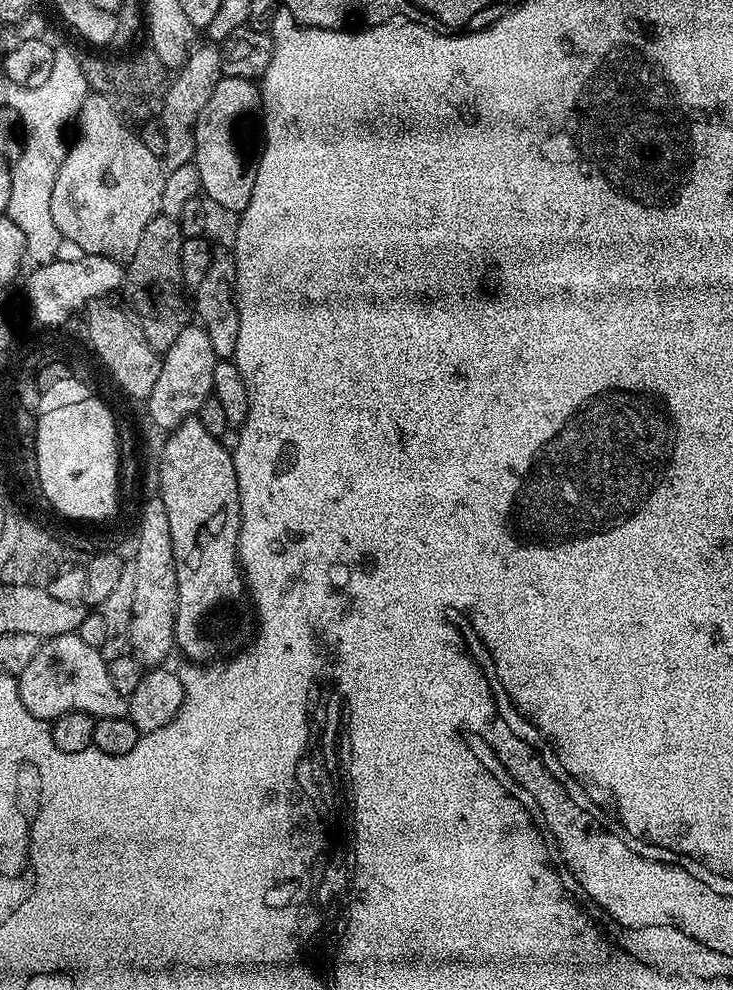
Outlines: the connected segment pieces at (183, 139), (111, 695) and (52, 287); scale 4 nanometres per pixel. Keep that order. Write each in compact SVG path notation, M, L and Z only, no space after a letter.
M204 42L204 45L193 47L188 53L184 67L175 73L172 85L168 88L168 93L164 96L164 105L159 105L158 119L165 130L166 152L163 157L163 163L173 164L182 167L192 164L196 158L196 143L192 131L196 129L198 114L202 114L202 106L214 94L214 86L218 86L222 75L220 67L222 58L220 57L219 47L211 43Z
M79 634L71 636L55 636L52 640L45 640L40 645L38 654L30 661L30 666L22 670L18 677L20 697L30 710L40 720L53 721L67 712L88 712L91 716L101 720L106 718L125 718L128 714L128 701L114 688L109 672L109 661L100 654L100 649L86 646Z
M76 254L73 260L57 258L48 264L33 267L28 276L28 285L22 292L23 299L32 299L30 305L40 320L56 323L64 320L72 308L77 305L86 305L101 298L111 297L111 292L123 289L126 268L123 263L114 258L105 256L90 256L87 254Z

